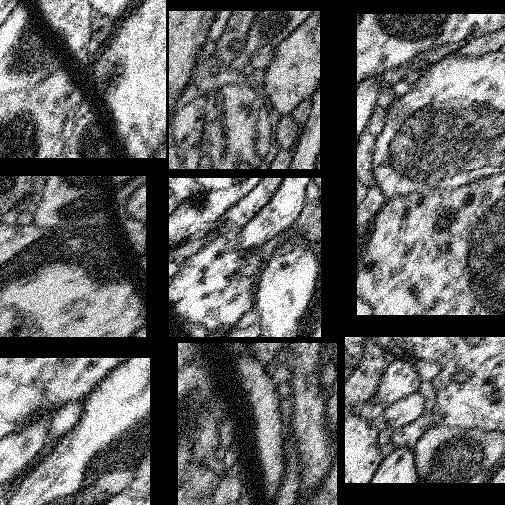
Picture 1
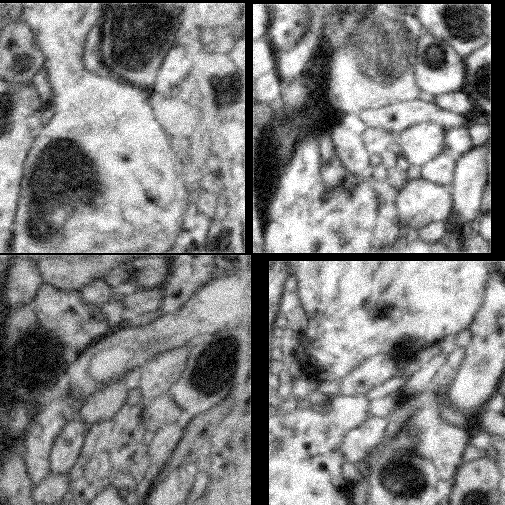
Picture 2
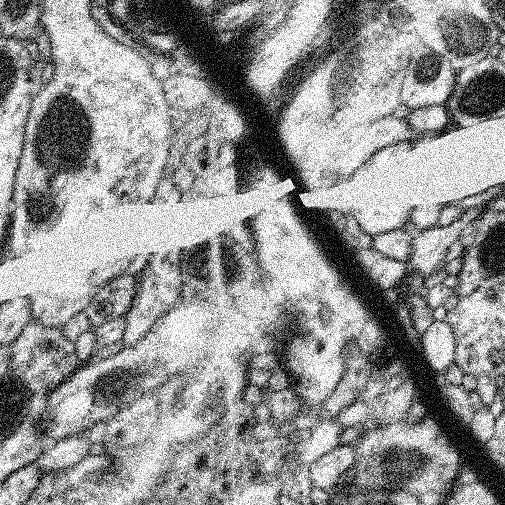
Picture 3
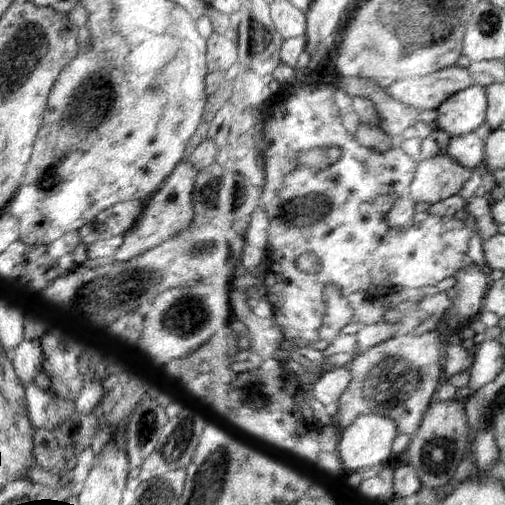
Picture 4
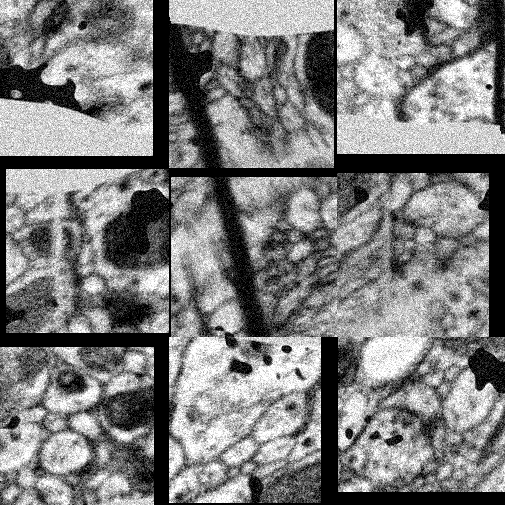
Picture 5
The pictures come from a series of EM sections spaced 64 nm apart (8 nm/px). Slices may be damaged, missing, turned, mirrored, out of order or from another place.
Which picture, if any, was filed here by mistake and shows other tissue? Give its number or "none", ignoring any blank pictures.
1

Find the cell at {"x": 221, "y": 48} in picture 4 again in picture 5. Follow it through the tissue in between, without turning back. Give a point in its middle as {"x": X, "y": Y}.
{"x": 342, "y": 42}

